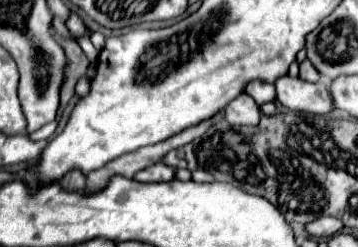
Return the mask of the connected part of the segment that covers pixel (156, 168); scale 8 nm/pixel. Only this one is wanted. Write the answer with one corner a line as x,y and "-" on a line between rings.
155,163
155,165
139,171
133,179
139,183
159,183
159,181
171,181
173,173
175,173
175,169
171,169
163,163

